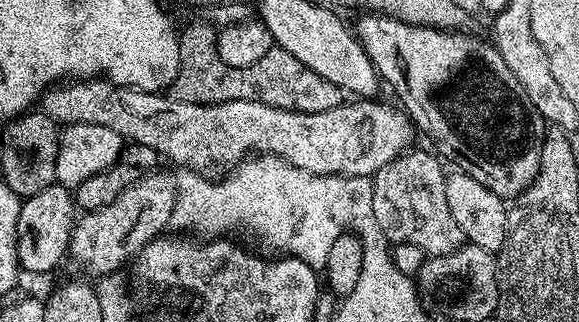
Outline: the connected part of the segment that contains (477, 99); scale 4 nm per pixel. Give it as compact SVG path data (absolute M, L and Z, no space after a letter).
M361 16L364 17L354 24L356 39L366 50L381 81L396 91L399 107L408 113L419 131L421 128L428 132L436 143L435 151L445 161L453 160L459 171L470 174L470 178L478 178L486 190L494 190L501 198L515 198L525 192L540 169L546 124L526 98L526 90L522 90L518 78L510 74L510 66L502 62L502 54L485 39L467 36L470 34L464 30L443 32L440 28L407 24L393 16Z

